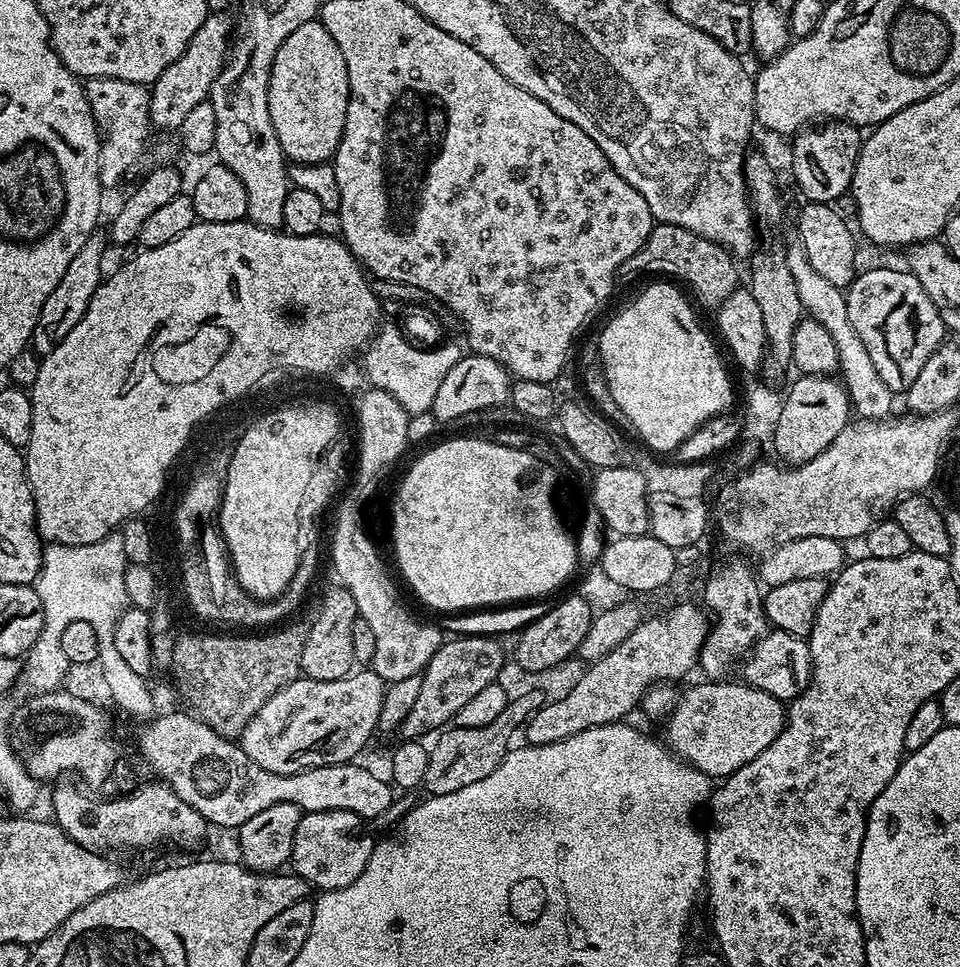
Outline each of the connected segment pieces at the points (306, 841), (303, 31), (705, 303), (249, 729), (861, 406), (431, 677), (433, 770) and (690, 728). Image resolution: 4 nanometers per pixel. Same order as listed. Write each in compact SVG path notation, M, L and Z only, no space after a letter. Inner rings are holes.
M350 810L303 813L294 830L291 871L316 890L333 892L350 886L350 882L366 870L374 847L374 839L364 828L367 828L365 821L358 814L350 814Z
M319 19L307 20L282 42L272 63L272 73L268 83L268 105L270 122L274 122L274 134L278 134L278 142L282 146L285 157L293 165L323 164L335 157L346 118L348 75L342 50L338 50L338 42L330 38L326 26L320 23Z
M657 223L640 250L630 258L626 258L626 262L622 262L618 273L619 279L621 281L630 279L635 272L642 271L644 264L650 263L651 260L656 264L661 264L666 271L681 276L692 287L691 295L694 300L694 295L696 295L695 303L701 309L703 309L702 307L709 308L709 310L720 308L726 302L726 298L730 298L730 294L734 294L738 287L738 281L736 281L737 261L732 253L720 244L715 244L713 240L707 240L694 234L689 228Z
M356 670L351 674L338 678L337 680L310 680L307 678L297 678L291 680L285 688L280 688L271 696L252 718L248 720L248 725L240 732L238 743L240 749L250 758L254 758L254 762L258 762L258 766L262 766L262 770L270 770L274 774L294 774L301 772L307 768L317 768L318 766L326 766L327 764L346 764L357 759L356 756L368 744L372 732L377 731L376 723L378 722L378 714L382 710L382 698L386 684L378 678L378 674L371 670Z
M799 233L790 234L784 240L786 266L793 275L794 284L798 289L798 298L802 302L805 313L826 327L834 341L834 346L838 349L838 372L848 391L849 400L853 402L855 413L863 419L885 419L891 413L889 411L892 408L894 394L879 377L878 370L875 369L874 362L871 361L870 354L867 353L866 346L858 335L858 330L854 329L854 324L850 322L845 293L814 270Z
M457 635L445 639L444 645L424 667L422 690L418 690L418 699L414 701L410 714L406 714L402 725L405 741L424 738L427 732L435 733L443 729L449 722L456 720L455 716L471 700L478 699L495 682L496 675L504 664L504 648L499 642L499 639L491 635Z
M579 656L564 659L556 667L551 667L543 677L544 687L534 686L516 695L508 701L492 721L480 726L458 726L443 729L436 737L436 742L428 750L428 763L422 780L423 789L431 796L452 794L462 790L479 779L486 778L491 771L496 770L504 761L506 753L511 749L512 736L527 723L529 717L549 701L566 698L578 683L587 668L587 661Z
M703 682L688 688L677 699L666 717L666 743L681 760L704 772L709 778L734 774L746 762L758 758L784 729L785 701L758 690L752 684L732 682Z

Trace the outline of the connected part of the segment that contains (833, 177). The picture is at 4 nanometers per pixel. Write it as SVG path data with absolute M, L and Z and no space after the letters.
M824 122L795 133L791 141L794 184L804 191L805 201L832 204L843 192L845 195L851 189L854 170L860 157L860 132L857 125L847 122Z

